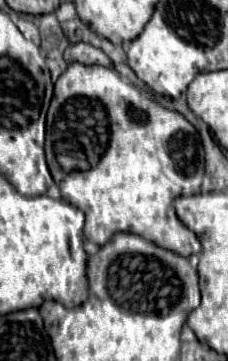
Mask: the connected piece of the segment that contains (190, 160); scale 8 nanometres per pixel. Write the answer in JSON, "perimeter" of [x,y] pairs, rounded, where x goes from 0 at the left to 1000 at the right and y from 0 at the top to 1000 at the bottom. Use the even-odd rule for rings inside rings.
{"perimeter":[[[351,175],[298,180],[237,235],[237,274],[202,324],[193,416],[202,440],[237,440],[206,446],[206,457],[263,518],[272,551],[377,596],[368,657],[386,668],[456,679],[500,645],[561,640],[798,712],[877,695],[877,668],[781,612],[763,582],[763,551],[789,535],[877,529],[895,485],[877,374],[807,319],[649,274],[605,241],[544,230],[500,191]],[[281,424],[342,446],[377,440],[404,463],[386,474],[298,474],[254,440]]]}

